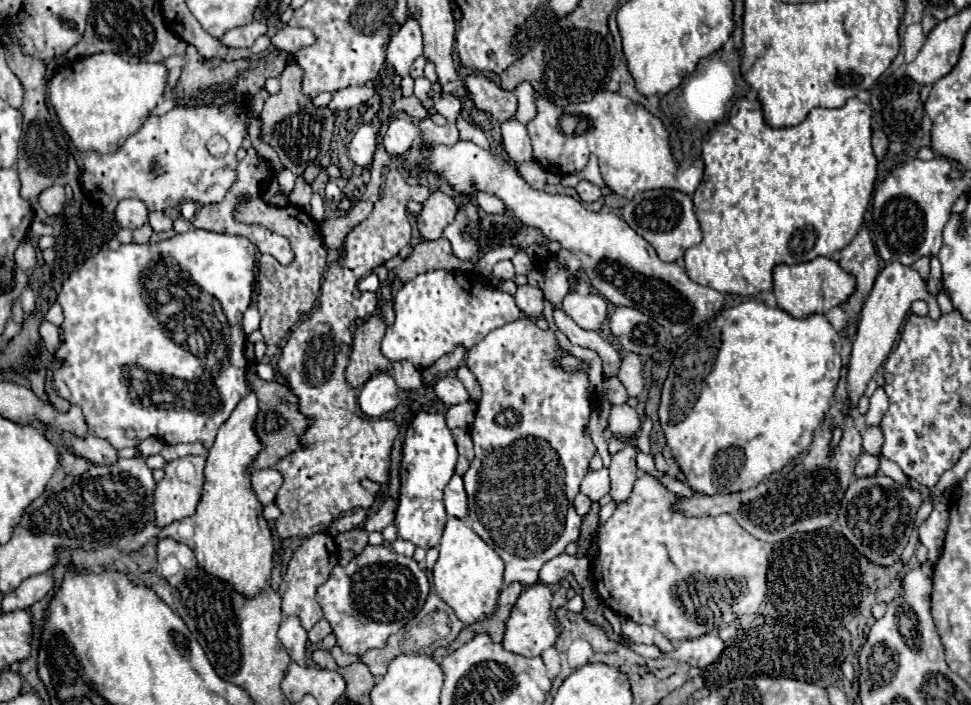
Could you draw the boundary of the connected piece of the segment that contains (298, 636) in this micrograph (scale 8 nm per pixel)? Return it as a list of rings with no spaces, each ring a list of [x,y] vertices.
[[[288,616],[282,620],[280,630],[278,630],[278,638],[284,644],[284,648],[288,650],[290,658],[296,664],[306,664],[306,642],[308,642],[308,634],[306,630],[300,626],[300,620],[296,616]]]

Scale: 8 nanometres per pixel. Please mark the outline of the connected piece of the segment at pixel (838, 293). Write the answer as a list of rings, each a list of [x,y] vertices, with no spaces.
[[[816,258],[812,262],[804,262],[804,264],[776,264],[774,266],[774,296],[778,302],[778,308],[788,312],[794,318],[806,318],[814,312],[828,312],[834,306],[840,306],[842,302],[846,302],[850,298],[850,294],[856,288],[854,278],[844,272],[838,262],[830,260],[830,258]]]

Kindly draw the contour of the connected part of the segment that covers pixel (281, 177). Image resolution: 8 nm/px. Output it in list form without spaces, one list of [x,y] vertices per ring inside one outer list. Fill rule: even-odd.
[[[282,170],[282,172],[276,176],[276,180],[278,180],[278,184],[280,184],[280,188],[282,188],[284,192],[292,192],[292,188],[294,188],[294,174],[292,174],[290,170]]]

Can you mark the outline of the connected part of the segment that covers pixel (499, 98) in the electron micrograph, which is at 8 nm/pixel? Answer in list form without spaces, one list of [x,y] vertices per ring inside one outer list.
[[[472,74],[466,78],[466,84],[470,88],[470,94],[474,98],[474,104],[492,114],[494,120],[498,122],[506,122],[512,120],[516,116],[516,108],[518,108],[518,100],[514,92],[502,90],[498,88],[492,80],[480,76],[480,74]]]

